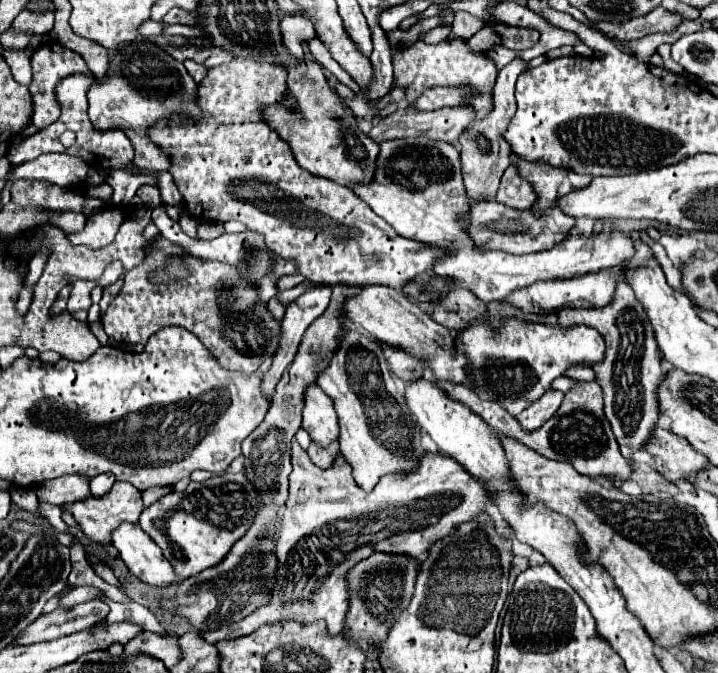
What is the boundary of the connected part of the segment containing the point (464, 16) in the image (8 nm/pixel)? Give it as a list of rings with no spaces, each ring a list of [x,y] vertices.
[[[456,12],[456,16],[454,16],[454,22],[452,22],[452,30],[450,30],[450,34],[448,34],[448,42],[452,42],[452,40],[468,40],[468,38],[472,38],[480,28],[484,28],[486,26],[486,22],[482,20],[482,18],[478,18],[478,16],[472,16],[470,12]]]

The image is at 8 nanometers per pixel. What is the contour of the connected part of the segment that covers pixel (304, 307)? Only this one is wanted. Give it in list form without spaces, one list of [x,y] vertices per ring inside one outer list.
[[[328,286],[324,288],[312,288],[306,290],[294,304],[288,306],[286,316],[282,320],[282,346],[278,346],[278,354],[274,354],[274,362],[270,372],[266,372],[262,390],[266,394],[272,394],[278,378],[282,376],[282,370],[290,364],[290,358],[294,358],[294,350],[298,350],[298,342],[302,340],[302,334],[306,328],[328,308],[332,290]]]

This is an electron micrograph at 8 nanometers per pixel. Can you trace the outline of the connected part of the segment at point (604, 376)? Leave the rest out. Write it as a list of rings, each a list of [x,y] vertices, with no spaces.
[[[626,282],[618,286],[618,294],[614,294],[614,302],[610,302],[610,306],[598,310],[558,312],[558,326],[572,328],[578,324],[598,330],[604,338],[604,358],[590,368],[596,374],[596,382],[602,386],[604,414],[620,444],[620,452],[624,458],[630,458],[632,452],[642,448],[642,442],[646,442],[646,434],[650,434],[658,420],[654,394],[658,392],[658,382],[662,380],[662,352],[656,344],[654,330],[650,326],[644,306],[636,300],[634,290]]]

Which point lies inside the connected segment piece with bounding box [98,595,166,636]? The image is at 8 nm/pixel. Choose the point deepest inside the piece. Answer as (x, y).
(119, 611)

